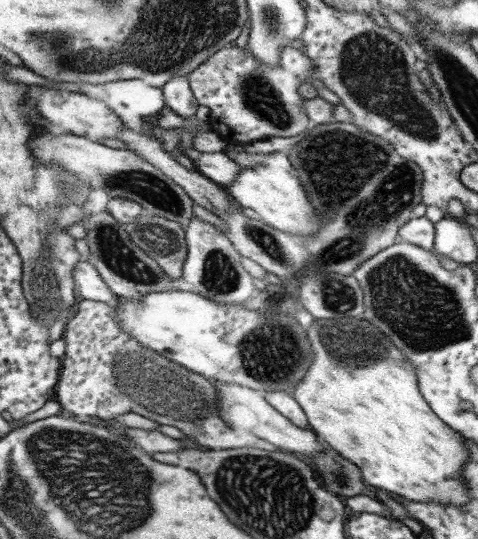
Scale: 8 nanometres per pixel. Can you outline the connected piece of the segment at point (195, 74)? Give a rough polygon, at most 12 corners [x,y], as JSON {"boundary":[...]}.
{"boundary":[[220,48],[187,74],[229,145],[308,129],[299,77]]}

